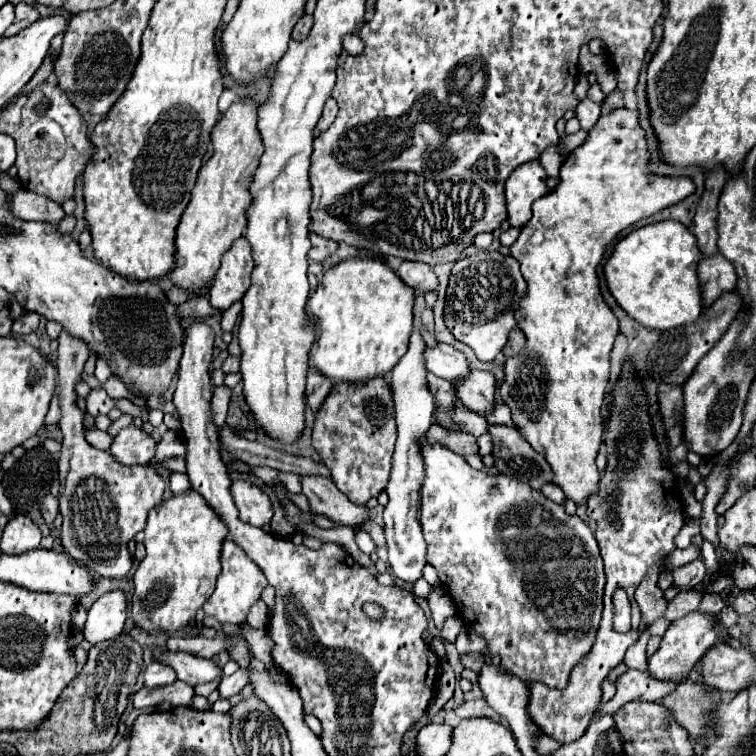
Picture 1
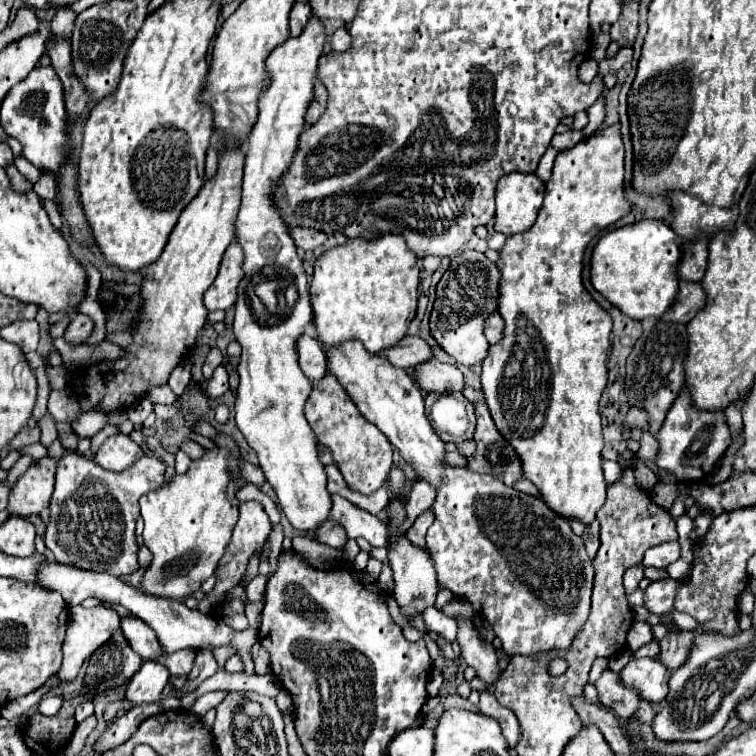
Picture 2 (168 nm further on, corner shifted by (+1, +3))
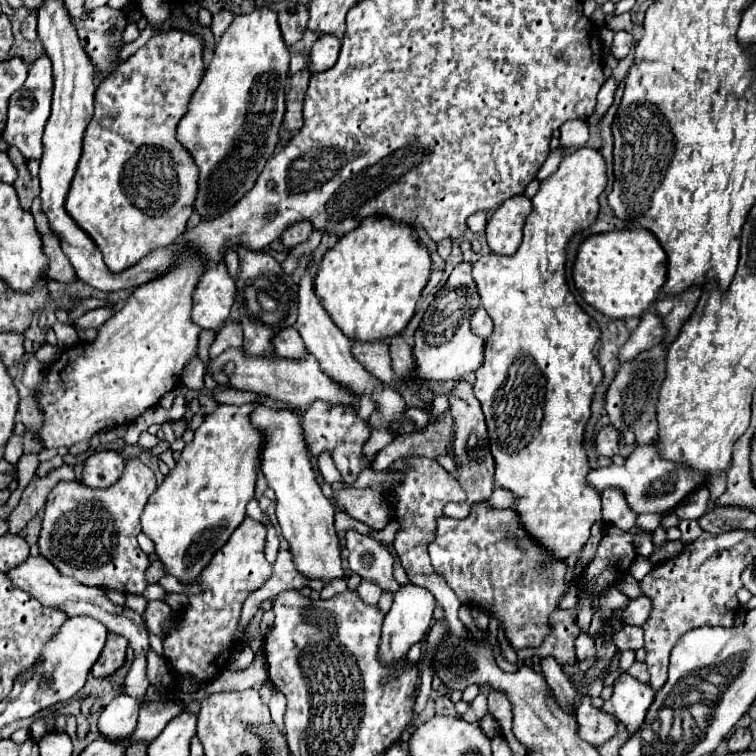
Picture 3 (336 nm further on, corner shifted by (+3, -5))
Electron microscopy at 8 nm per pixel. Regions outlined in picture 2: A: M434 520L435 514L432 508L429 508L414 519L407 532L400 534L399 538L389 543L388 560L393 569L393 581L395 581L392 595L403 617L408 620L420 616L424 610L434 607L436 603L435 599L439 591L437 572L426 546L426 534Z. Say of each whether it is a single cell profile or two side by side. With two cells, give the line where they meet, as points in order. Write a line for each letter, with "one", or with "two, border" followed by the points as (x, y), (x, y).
A: two, border (404, 534), (413, 544), (426, 551)

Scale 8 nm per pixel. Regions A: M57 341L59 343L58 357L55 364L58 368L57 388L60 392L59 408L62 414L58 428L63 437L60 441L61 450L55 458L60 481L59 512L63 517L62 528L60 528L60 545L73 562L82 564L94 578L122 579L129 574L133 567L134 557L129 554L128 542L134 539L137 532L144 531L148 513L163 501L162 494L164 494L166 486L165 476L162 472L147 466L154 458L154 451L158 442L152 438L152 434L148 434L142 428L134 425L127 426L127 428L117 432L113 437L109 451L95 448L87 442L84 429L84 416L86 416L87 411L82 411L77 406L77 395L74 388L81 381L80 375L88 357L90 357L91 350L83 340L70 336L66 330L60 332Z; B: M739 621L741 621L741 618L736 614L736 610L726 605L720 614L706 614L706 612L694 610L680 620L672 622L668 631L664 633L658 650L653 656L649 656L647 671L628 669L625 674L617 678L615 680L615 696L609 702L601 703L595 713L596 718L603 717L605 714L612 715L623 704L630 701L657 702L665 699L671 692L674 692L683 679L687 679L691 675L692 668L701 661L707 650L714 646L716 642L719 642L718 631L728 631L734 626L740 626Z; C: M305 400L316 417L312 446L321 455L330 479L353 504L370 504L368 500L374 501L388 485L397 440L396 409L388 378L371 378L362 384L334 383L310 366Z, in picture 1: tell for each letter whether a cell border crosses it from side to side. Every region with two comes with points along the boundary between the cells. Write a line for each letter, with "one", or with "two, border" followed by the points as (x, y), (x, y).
A: two, border (109, 450), (118, 461), (124, 464), (146, 465)
B: two, border (648, 670), (656, 678), (672, 679), (679, 682)
C: two, border (335, 383), (325, 399), (315, 414)

